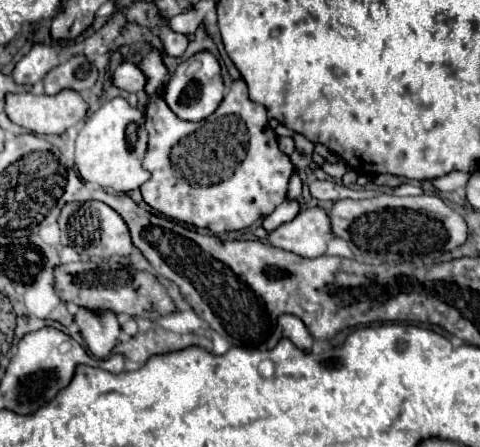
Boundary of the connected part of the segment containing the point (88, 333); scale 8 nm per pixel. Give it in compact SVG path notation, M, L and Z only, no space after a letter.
M79 308L75 314L75 322L93 356L107 358L113 352L117 336L121 332L113 312L91 312L87 308Z

